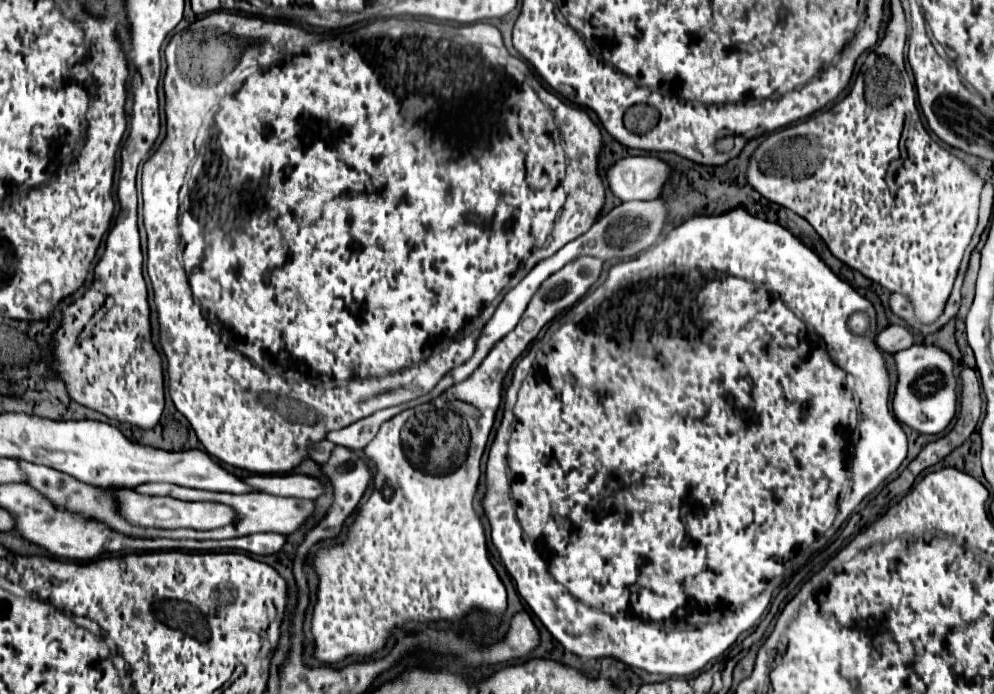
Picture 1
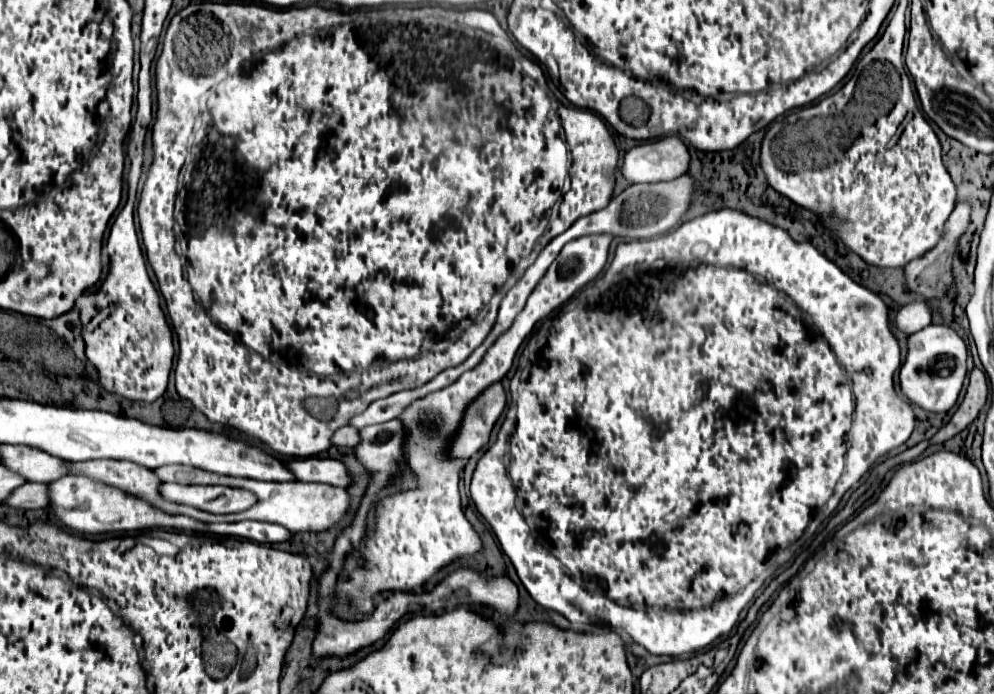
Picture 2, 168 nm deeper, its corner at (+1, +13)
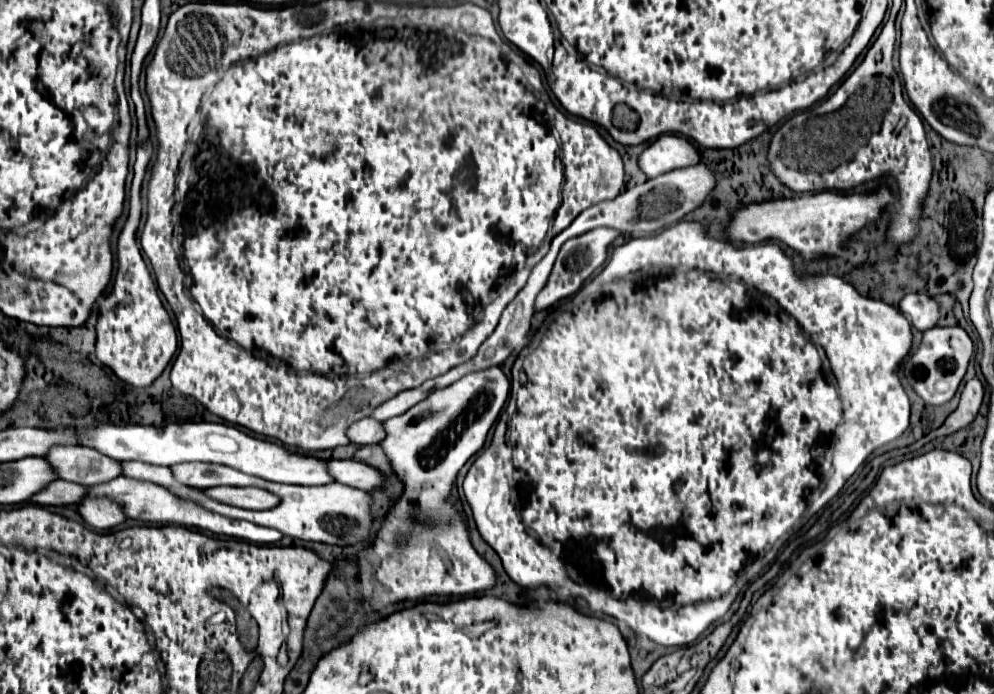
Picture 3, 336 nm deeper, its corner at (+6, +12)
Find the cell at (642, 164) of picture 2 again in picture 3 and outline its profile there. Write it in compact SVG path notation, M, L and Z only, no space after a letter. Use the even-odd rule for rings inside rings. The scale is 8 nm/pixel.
M663 134L653 144L649 144L639 156L639 168L647 178L655 178L659 174L695 166L699 162L697 150L683 138L675 134Z

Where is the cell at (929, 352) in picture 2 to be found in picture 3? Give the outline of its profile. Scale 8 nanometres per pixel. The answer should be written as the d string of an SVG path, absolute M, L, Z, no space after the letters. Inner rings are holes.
M935 326L935 328L929 328L923 332L921 344L913 350L913 354L909 356L909 360L903 366L903 374L905 374L905 380L911 384L911 388L927 404L941 406L955 396L955 392L967 372L967 364L969 364L971 356L973 356L973 342L963 328Z

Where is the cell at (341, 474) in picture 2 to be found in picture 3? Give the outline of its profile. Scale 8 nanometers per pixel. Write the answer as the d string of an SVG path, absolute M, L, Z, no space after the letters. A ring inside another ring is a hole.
M329 460L327 470L335 482L347 484L351 488L359 488L365 492L383 484L381 472L357 460Z

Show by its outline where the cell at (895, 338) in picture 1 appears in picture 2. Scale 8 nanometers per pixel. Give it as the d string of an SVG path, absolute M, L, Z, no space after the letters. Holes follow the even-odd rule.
M912 301L904 305L896 315L896 327L908 335L924 329L932 323L932 313L926 301Z

